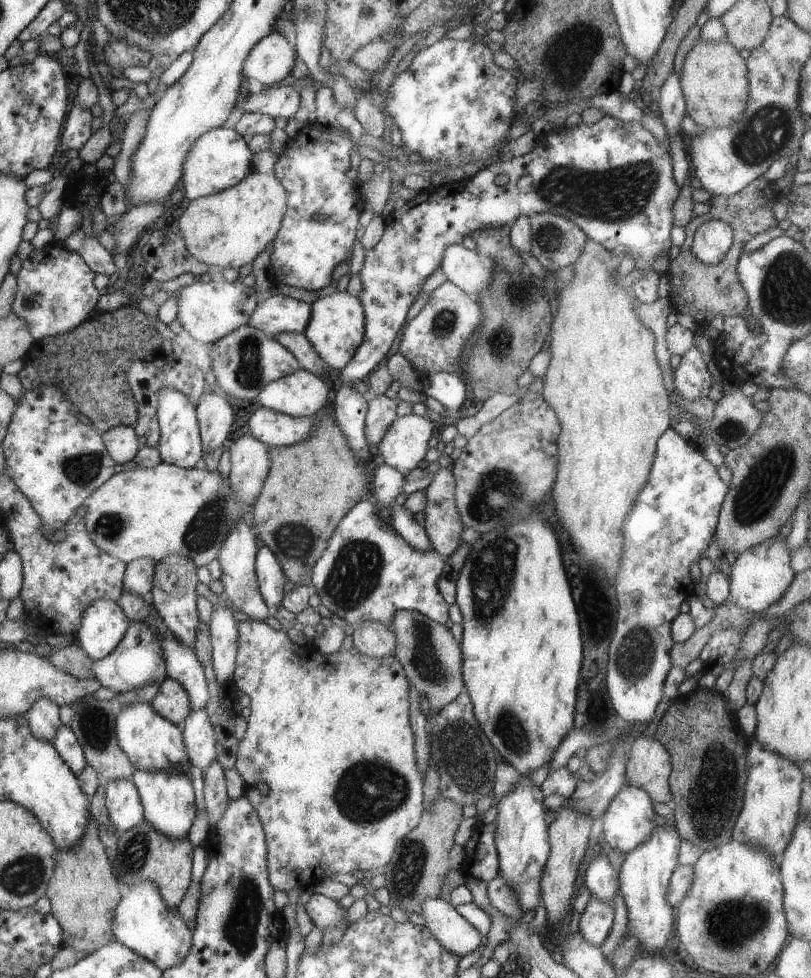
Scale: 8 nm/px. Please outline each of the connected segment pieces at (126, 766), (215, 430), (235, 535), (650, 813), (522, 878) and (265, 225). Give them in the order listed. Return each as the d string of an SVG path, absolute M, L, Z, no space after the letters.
M85 696L83 700L73 702L73 713L70 729L77 737L79 746L84 752L85 760L103 782L117 779L129 779L136 768L129 762L128 756L117 744L114 724L116 713L120 706L110 701L95 700L92 696Z
M215 386L205 387L195 407L202 452L206 453L217 448L227 438L234 412Z
M241 520L230 529L230 533L223 541L222 547L216 556L221 569L219 581L222 584L221 592L225 595L224 598L231 602L230 604L234 610L244 612L253 620L262 621L269 617L272 612L266 607L258 589L254 565L257 554L256 536L249 529L250 527Z
M623 785L610 802L600 822L596 824L596 832L603 833L606 848L619 850L619 852L626 855L640 847L651 836L652 830L656 826L654 818L655 812L649 795L640 788Z
M530 775L523 777L515 784L515 788L505 794L501 800L492 803L497 808L494 823L494 843L498 854L498 874L514 888L520 910L525 913L534 910L539 904L539 879L547 860L550 846L548 843L548 824L543 806L540 788L530 784Z
M271 149L252 154L249 174L237 184L225 190L191 199L178 218L179 233L183 237L189 254L200 263L214 269L235 268L252 262L255 257L275 238L286 209L286 192L273 172L278 155Z

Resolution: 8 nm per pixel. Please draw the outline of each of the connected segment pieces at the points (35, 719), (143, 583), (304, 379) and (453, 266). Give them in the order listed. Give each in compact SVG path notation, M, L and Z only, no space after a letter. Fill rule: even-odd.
M37 699L25 717L32 735L42 741L51 742L60 727L59 707L47 699Z
M139 557L126 563L122 576L122 588L125 592L147 598L152 587L154 560Z
M301 368L277 380L268 382L257 395L261 406L294 417L315 415L318 409L325 407L329 390L319 375Z
M449 245L441 257L440 270L464 293L477 297L492 282L492 270L481 264L478 251L467 249L463 245Z

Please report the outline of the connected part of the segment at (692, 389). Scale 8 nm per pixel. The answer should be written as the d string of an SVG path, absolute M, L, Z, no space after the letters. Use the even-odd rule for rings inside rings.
M694 344L691 345L673 372L675 391L688 401L707 396L714 381L701 353Z

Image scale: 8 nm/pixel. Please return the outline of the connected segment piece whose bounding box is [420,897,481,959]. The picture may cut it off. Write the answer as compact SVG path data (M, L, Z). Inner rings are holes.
M425 899L420 912L437 942L459 959L481 944L479 931L443 899Z

